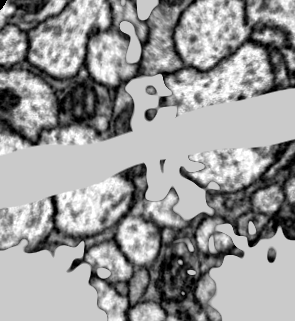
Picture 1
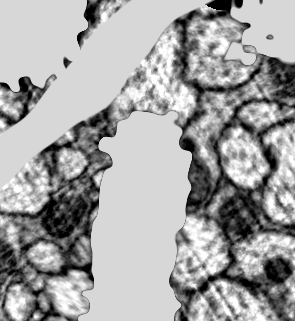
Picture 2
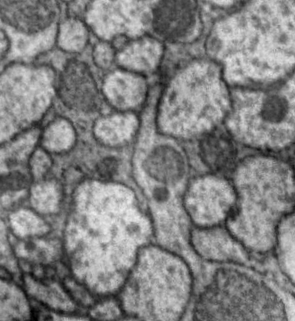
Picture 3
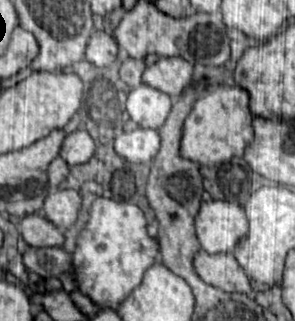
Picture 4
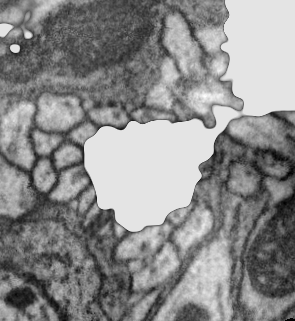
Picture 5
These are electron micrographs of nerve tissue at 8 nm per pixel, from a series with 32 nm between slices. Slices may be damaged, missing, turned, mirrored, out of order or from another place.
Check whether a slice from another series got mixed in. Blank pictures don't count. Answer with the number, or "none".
5

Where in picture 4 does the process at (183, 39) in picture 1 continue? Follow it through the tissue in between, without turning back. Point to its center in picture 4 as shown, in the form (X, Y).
(157, 313)

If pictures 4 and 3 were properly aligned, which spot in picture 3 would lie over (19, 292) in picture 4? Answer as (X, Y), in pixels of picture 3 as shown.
(18, 286)

